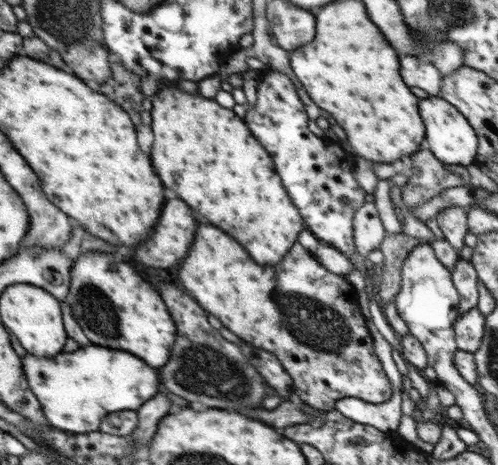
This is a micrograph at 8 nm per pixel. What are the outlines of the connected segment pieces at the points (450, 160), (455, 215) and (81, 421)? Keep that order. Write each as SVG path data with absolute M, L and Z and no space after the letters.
M429 95L424 102L420 102L420 114L426 126L429 151L440 162L465 167L473 163L477 155L479 140L472 125L455 106L439 96Z
M458 206L446 208L438 213L436 220L445 240L459 255L459 250L465 246L464 237L468 234L466 208Z
M85 346L80 347L76 352L58 354L58 358L40 358L26 353L23 361L29 386L40 400L45 417L49 419L51 426L76 434L86 434L99 430L102 419L111 412L140 409L140 406L146 400L150 400L160 388L158 372L154 368L150 368L146 362L142 362L138 356L124 352L124 350L110 350L110 348L102 348L102 346Z

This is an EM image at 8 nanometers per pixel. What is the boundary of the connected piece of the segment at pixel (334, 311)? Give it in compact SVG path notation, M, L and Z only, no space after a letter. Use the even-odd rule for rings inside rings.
M202 224L198 242L194 242L194 250L190 250L190 256L184 260L178 278L230 332L256 348L271 352L292 377L297 399L306 405L331 411L337 400L349 396L372 404L382 404L392 396L392 383L376 356L367 320L358 307L358 290L346 276L332 274L324 268L315 255L297 241L276 265L262 266L234 238L230 240L226 232Z

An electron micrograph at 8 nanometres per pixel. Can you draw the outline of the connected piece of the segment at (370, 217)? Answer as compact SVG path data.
M376 203L362 204L353 216L353 238L356 250L367 258L370 252L381 248L387 236Z

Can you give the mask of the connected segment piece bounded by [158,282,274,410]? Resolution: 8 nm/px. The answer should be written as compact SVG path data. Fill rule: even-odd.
M158 282L158 290L166 294L166 302L170 302L174 318L178 318L178 346L172 348L168 364L160 370L162 384L172 394L178 394L190 402L202 402L212 408L232 410L256 408L264 396L274 394L241 347L224 339L218 330L208 324L206 312L198 306L198 302L166 282Z

